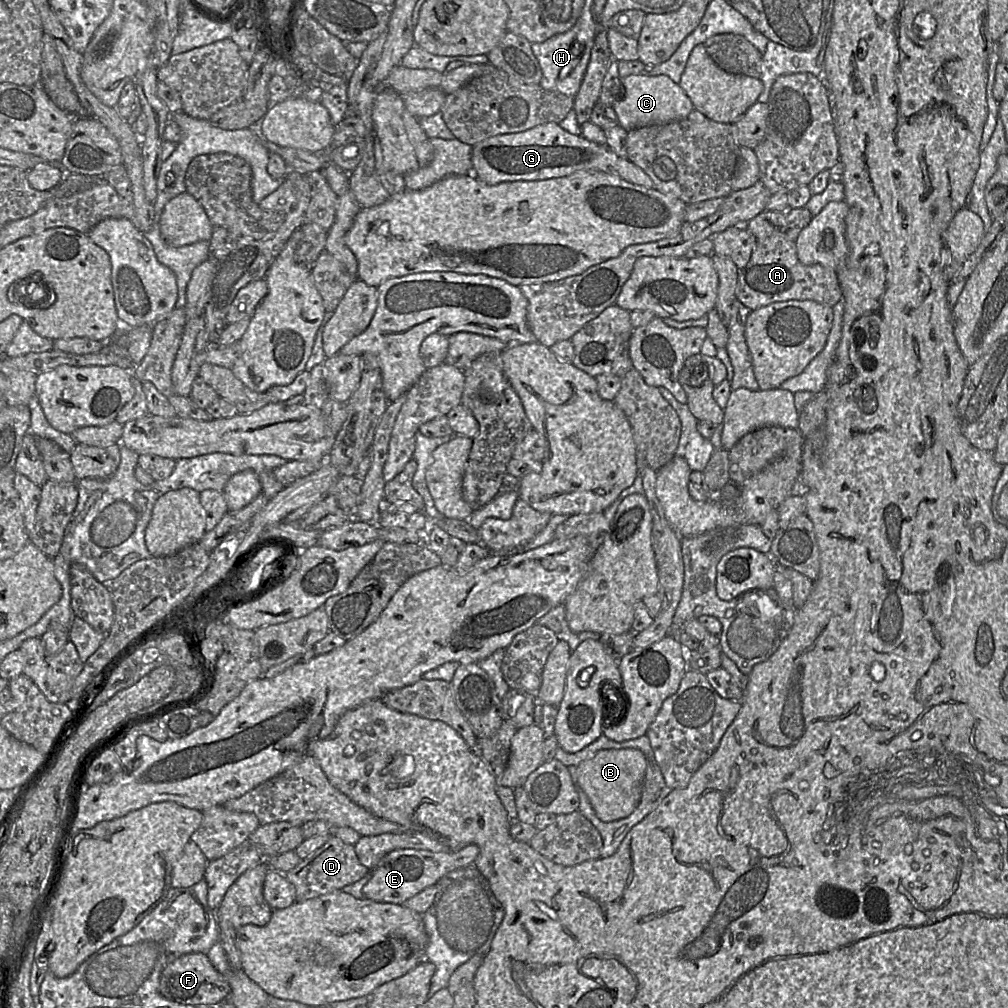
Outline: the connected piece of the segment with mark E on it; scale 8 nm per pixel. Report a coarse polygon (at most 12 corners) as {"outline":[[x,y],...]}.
{"outline":[[477,845],[393,850],[363,894],[403,904],[472,865]]}

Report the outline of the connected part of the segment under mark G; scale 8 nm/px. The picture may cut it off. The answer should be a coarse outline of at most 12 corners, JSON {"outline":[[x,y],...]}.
{"outline":[[558,123],[472,146],[481,182],[598,170],[647,188],[651,178]]}

